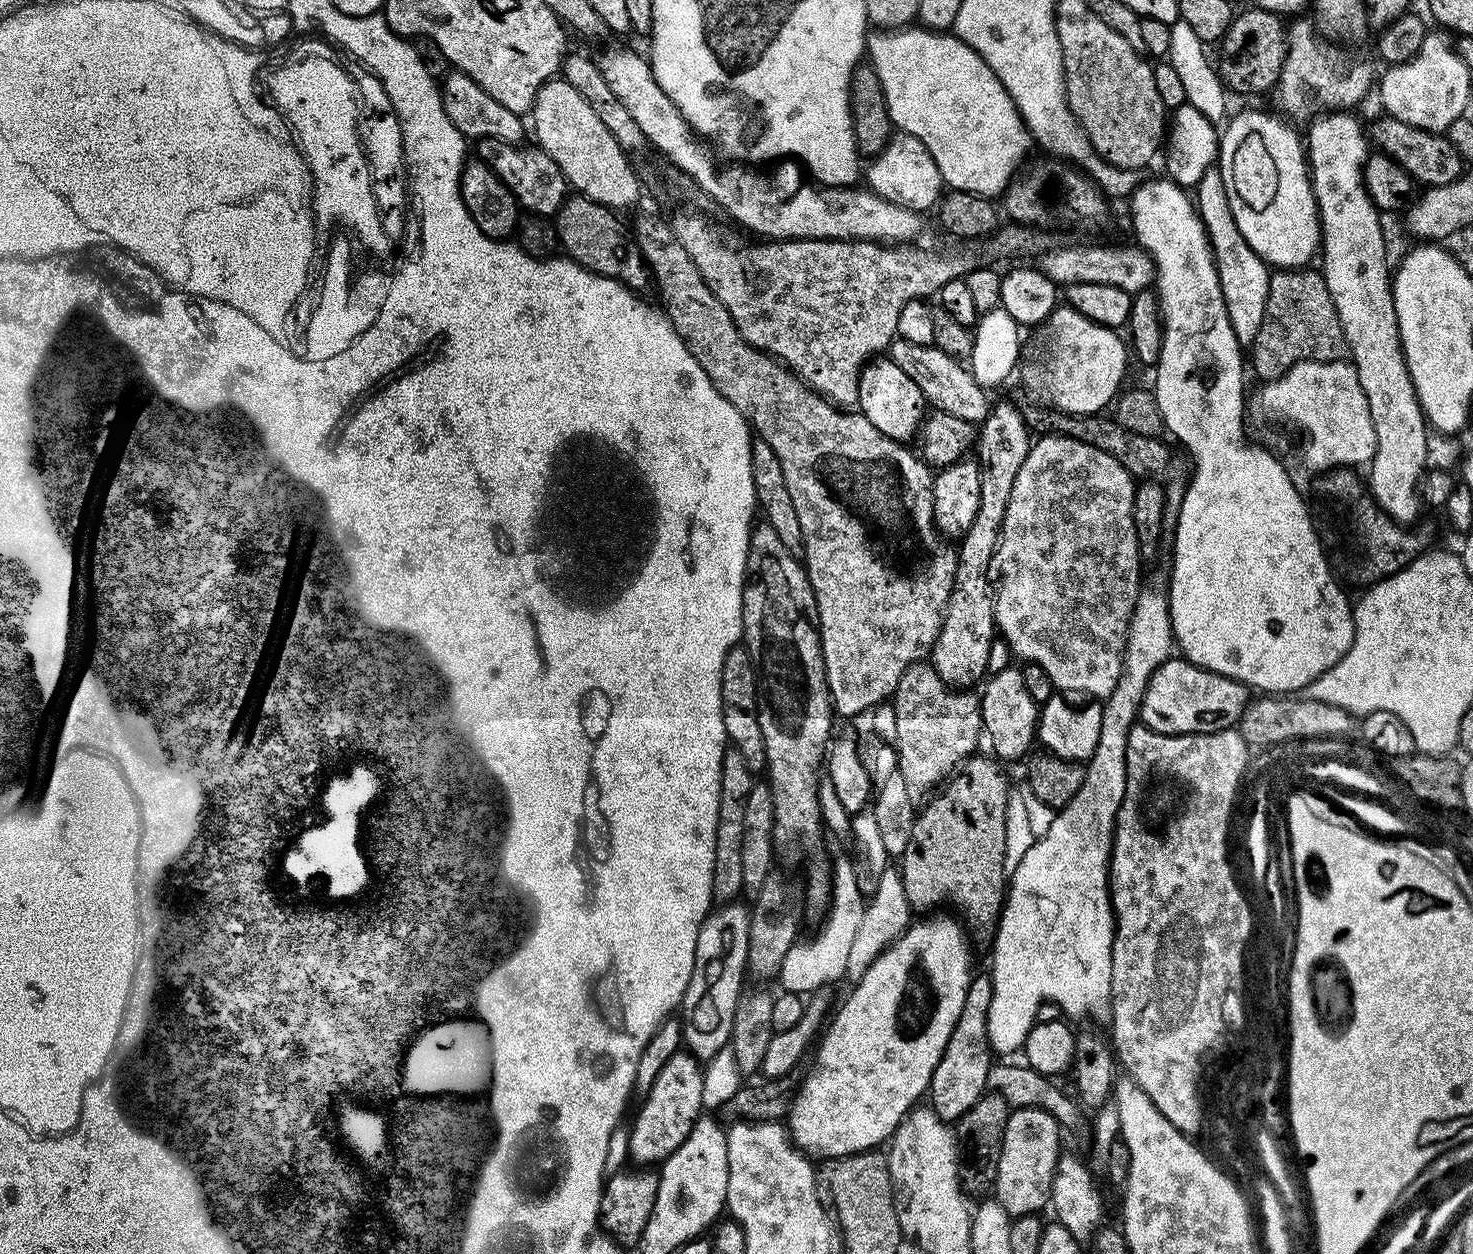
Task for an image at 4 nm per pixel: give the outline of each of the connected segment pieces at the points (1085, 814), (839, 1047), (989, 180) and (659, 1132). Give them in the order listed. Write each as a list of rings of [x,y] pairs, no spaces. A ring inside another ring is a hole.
[[[1162,579],[1152,580],[1143,585],[1138,594],[1138,602],[1134,606],[1134,614],[1130,618],[1130,626],[1128,627],[1128,637],[1126,638],[1126,646],[1124,647],[1124,665],[1122,666],[1122,674],[1118,678],[1118,686],[1114,686],[1114,690],[1103,701],[1104,709],[1100,712],[1100,729],[1095,729],[1094,743],[1090,748],[1090,755],[1086,761],[1084,769],[1084,785],[1082,790],[1078,790],[1078,794],[1074,794],[1074,798],[1070,798],[1070,802],[1064,808],[1059,809],[1054,818],[1054,822],[1050,822],[1050,830],[1046,830],[1046,834],[1036,837],[1036,841],[1030,846],[1030,850],[1026,850],[1026,858],[1022,858],[1022,862],[1018,864],[1018,870],[1010,874],[1010,883],[1006,888],[1006,899],[1004,902],[1004,910],[998,917],[996,926],[996,935],[990,945],[992,951],[992,969],[990,975],[992,977],[992,997],[990,998],[990,1014],[988,1015],[988,1045],[991,1046],[993,1053],[1000,1052],[1016,1052],[1019,1053],[1023,1049],[1026,1038],[1030,1034],[1032,1025],[1037,1023],[1036,1015],[1038,1014],[1038,1006],[1046,1003],[1054,1003],[1062,1010],[1068,1008],[1076,1008],[1076,1012],[1080,1016],[1084,1016],[1088,1012],[1088,1016],[1092,1020],[1107,1021],[1112,1014],[1112,938],[1116,926],[1116,918],[1112,915],[1112,897],[1110,895],[1110,877],[1108,874],[1108,862],[1112,858],[1112,835],[1116,829],[1116,815],[1124,801],[1126,794],[1126,738],[1130,734],[1130,730],[1138,722],[1140,707],[1142,706],[1142,694],[1146,694],[1146,686],[1150,682],[1150,678],[1154,674],[1154,670],[1158,670],[1158,666],[1162,666],[1162,662],[1166,662],[1174,652],[1174,637],[1172,635],[1172,619],[1170,618],[1170,610],[1168,609],[1168,585]]]
[[[928,914],[923,918],[917,919],[904,933],[897,938],[884,951],[880,957],[874,962],[874,966],[870,966],[870,970],[866,970],[866,974],[860,980],[855,981],[852,993],[848,996],[848,1001],[841,1006],[831,1017],[830,1023],[827,1025],[826,1031],[819,1037],[818,1045],[820,1049],[816,1052],[816,1061],[812,1064],[812,1069],[808,1072],[805,1080],[801,1079],[798,1084],[798,1091],[793,1095],[792,1108],[786,1117],[786,1127],[791,1135],[792,1141],[796,1147],[809,1158],[817,1158],[821,1161],[832,1160],[836,1157],[850,1156],[858,1152],[867,1152],[876,1150],[881,1147],[883,1142],[891,1141],[896,1135],[896,1128],[904,1120],[904,1117],[917,1107],[920,1095],[928,1092],[928,1084],[932,1080],[934,1070],[938,1066],[938,1062],[942,1058],[942,1054],[946,1050],[946,1042],[950,1042],[950,1034],[954,1030],[954,1026],[958,1022],[958,1016],[962,1014],[962,1006],[966,1003],[966,994],[968,987],[974,975],[972,969],[972,948],[969,937],[966,935],[966,928],[963,923],[955,915],[940,916],[944,914]]]
[[[923,26],[880,30],[875,34],[877,36],[867,37],[866,52],[869,57],[872,55],[870,63],[882,82],[893,125],[903,135],[918,138],[918,142],[930,150],[949,189],[999,197],[1029,159],[1028,151],[1034,148],[1034,137],[1024,125],[1014,98],[1010,98],[1006,86],[1002,86],[998,74],[955,34],[941,34]]]
[[[679,1050],[666,1062],[646,1096],[644,1105],[636,1116],[636,1125],[632,1124],[628,1134],[628,1155],[640,1166],[656,1166],[667,1160],[690,1134],[705,1111],[702,1102],[703,1076],[701,1061],[691,1052]]]

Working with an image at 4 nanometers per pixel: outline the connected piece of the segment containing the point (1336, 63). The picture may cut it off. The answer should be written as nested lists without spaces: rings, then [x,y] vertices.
[[[1293,19],[1286,31],[1288,34],[1288,53],[1286,54],[1284,65],[1280,71],[1280,81],[1278,81],[1274,89],[1276,104],[1281,108],[1279,111],[1283,113],[1285,117],[1291,118],[1293,121],[1305,120],[1305,122],[1308,122],[1325,110],[1352,110],[1355,109],[1355,104],[1358,103],[1371,88],[1373,91],[1374,85],[1378,80],[1378,70],[1376,72],[1375,66],[1368,60],[1355,60],[1354,57],[1347,56],[1349,53],[1345,51],[1343,47],[1329,42],[1320,34],[1311,19]]]

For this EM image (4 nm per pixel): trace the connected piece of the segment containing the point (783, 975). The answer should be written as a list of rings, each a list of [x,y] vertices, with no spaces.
[[[837,875],[834,880],[834,895],[830,911],[823,921],[824,929],[810,940],[798,940],[792,945],[783,959],[779,979],[781,987],[787,992],[796,995],[810,994],[827,987],[828,983],[845,977],[847,955],[850,954],[851,945],[862,923],[862,914],[866,896],[860,893],[860,880],[856,876]]]

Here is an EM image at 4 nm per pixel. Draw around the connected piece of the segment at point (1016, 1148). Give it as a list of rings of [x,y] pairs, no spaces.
[[[1013,1108],[1009,1111],[994,1185],[994,1198],[1009,1216],[1040,1214],[1043,1208],[1049,1207],[1056,1163],[1062,1155],[1060,1134],[1062,1127],[1051,1112],[1038,1108]]]

